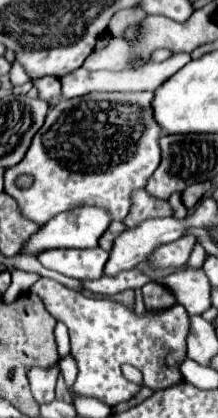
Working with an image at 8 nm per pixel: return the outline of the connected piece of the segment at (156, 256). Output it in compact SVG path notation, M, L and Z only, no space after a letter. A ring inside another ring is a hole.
M183 236L175 242L155 248L145 262L153 268L181 268L185 266L193 244L195 244L195 236Z

